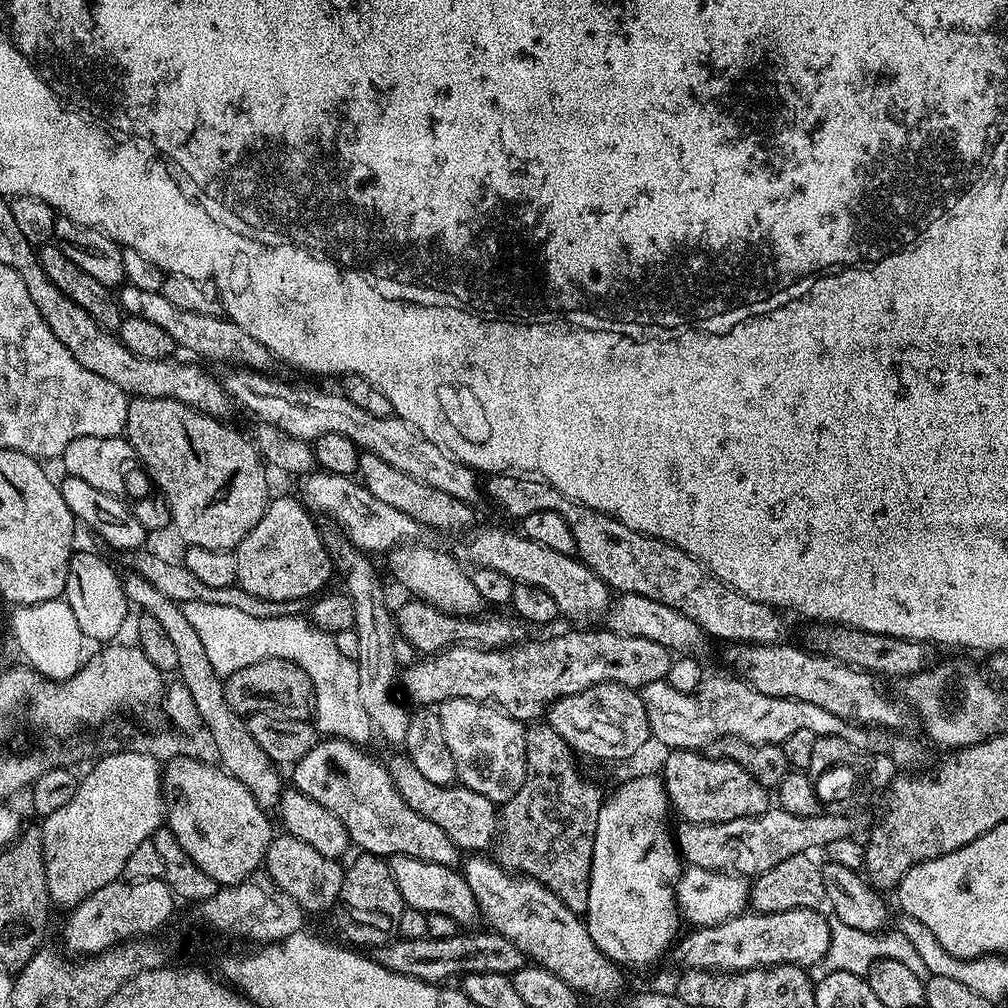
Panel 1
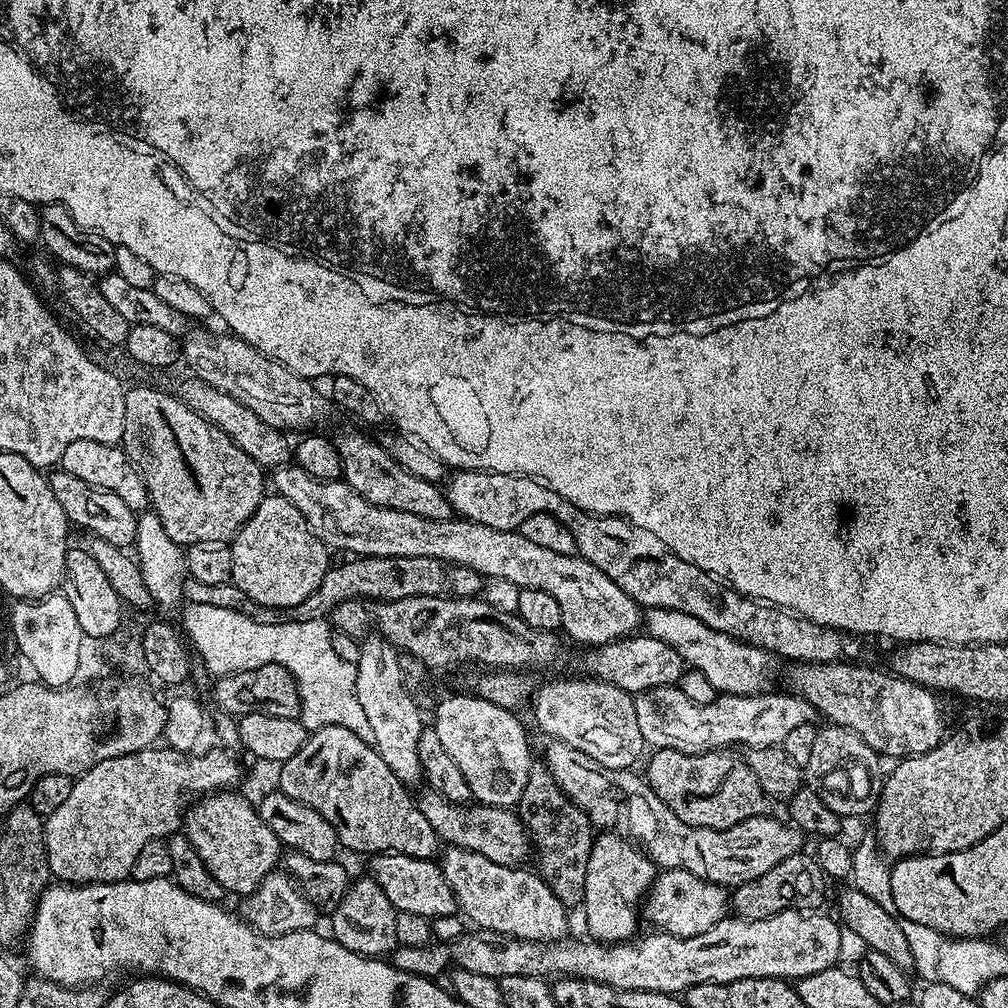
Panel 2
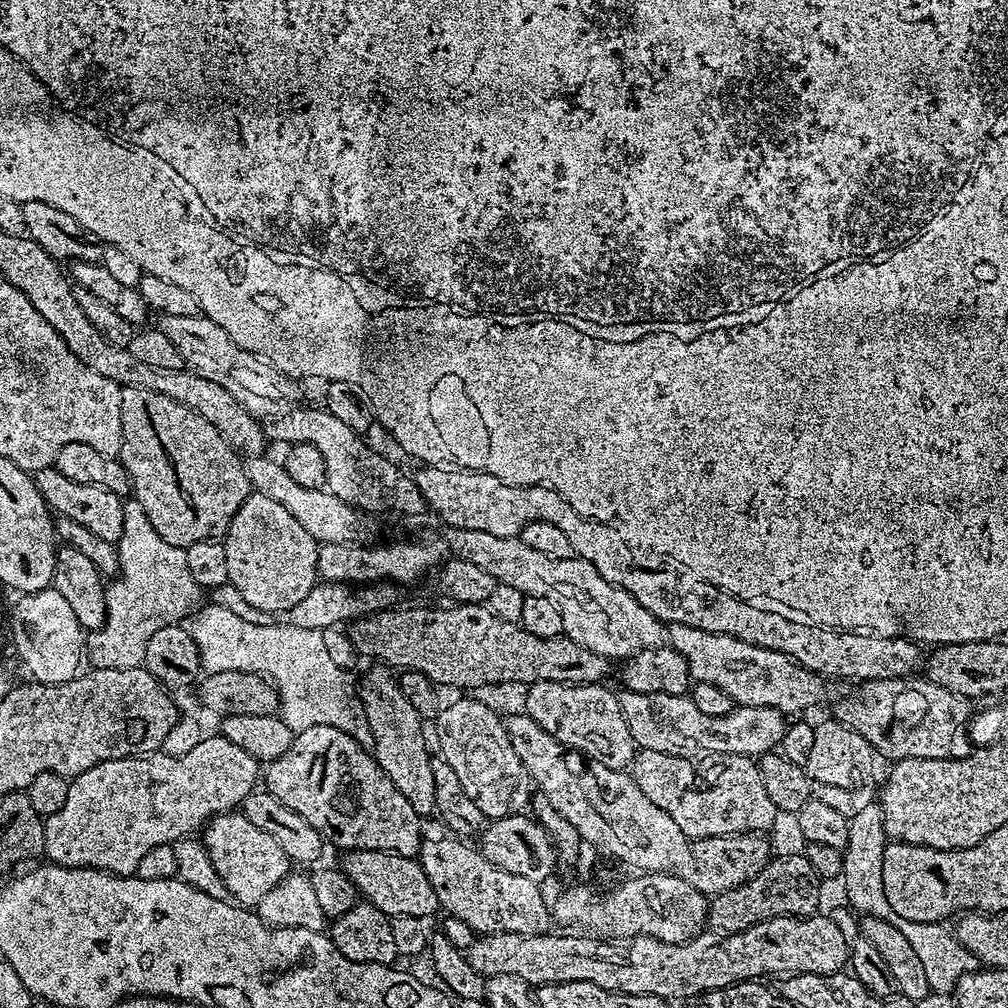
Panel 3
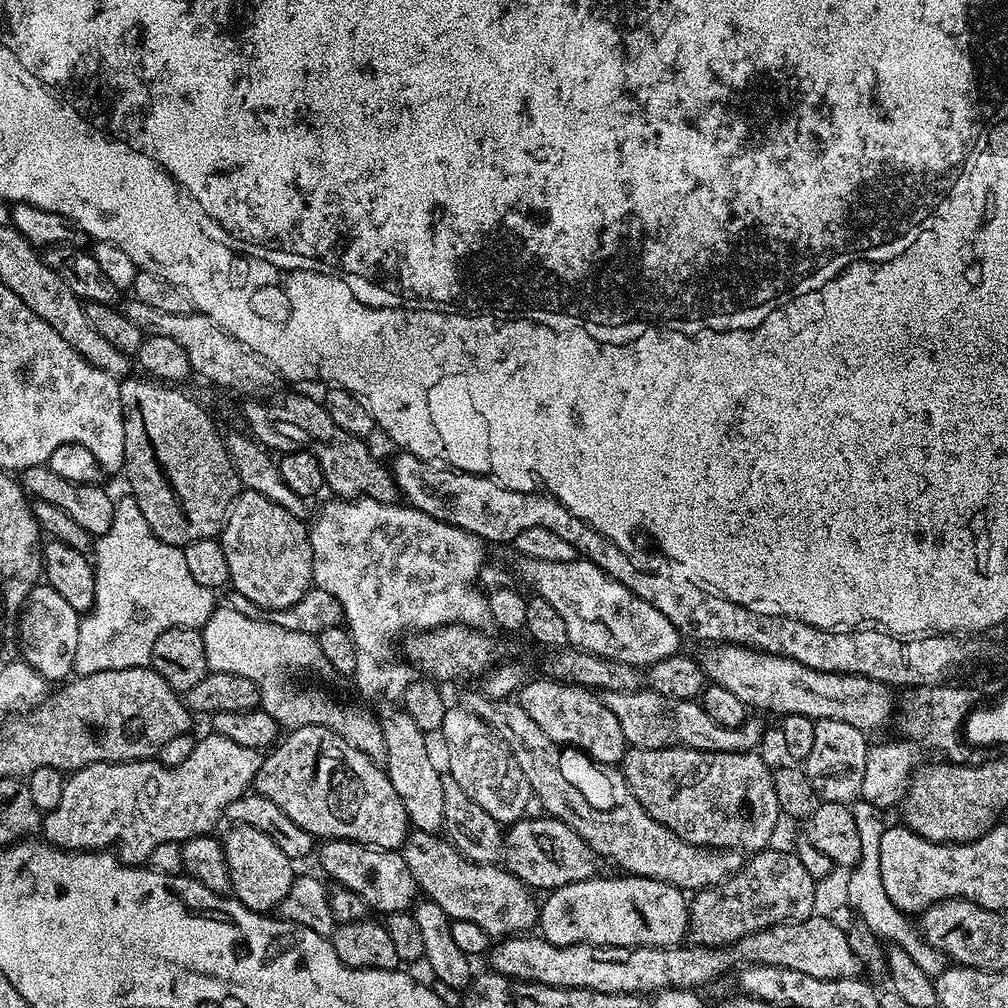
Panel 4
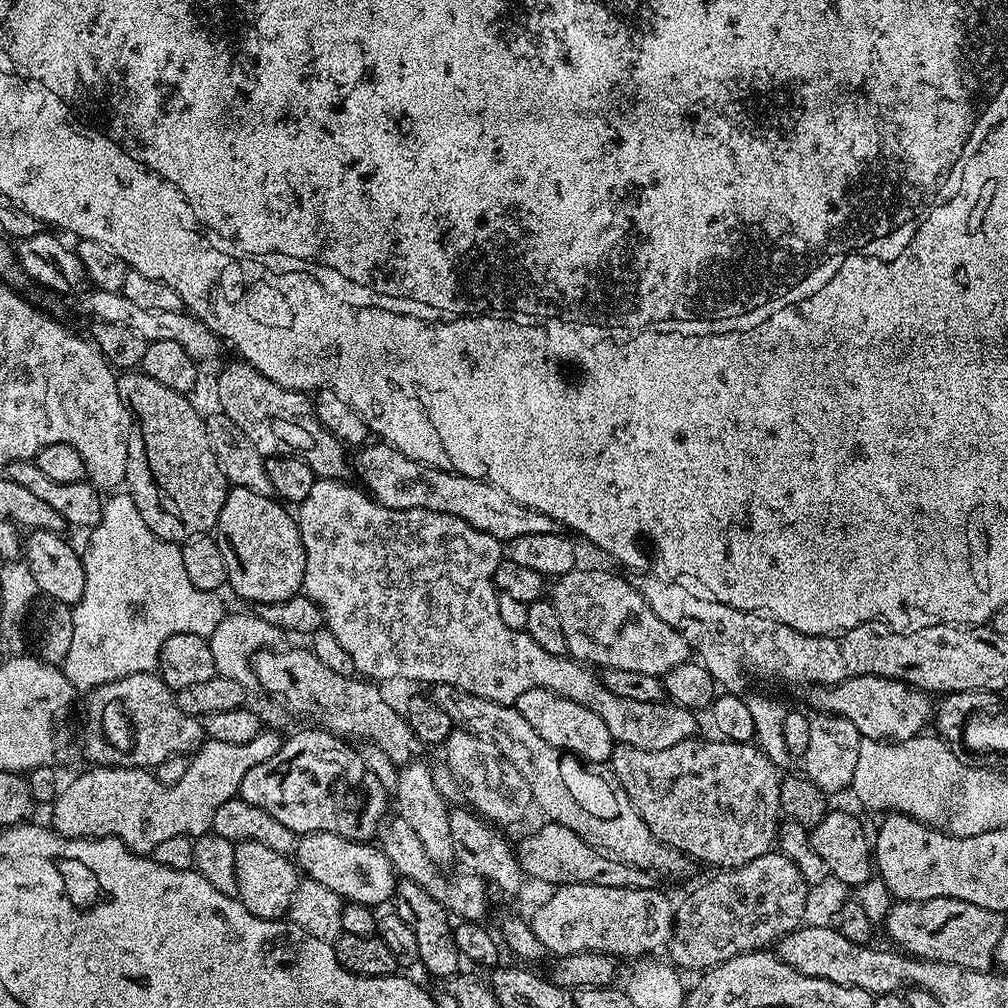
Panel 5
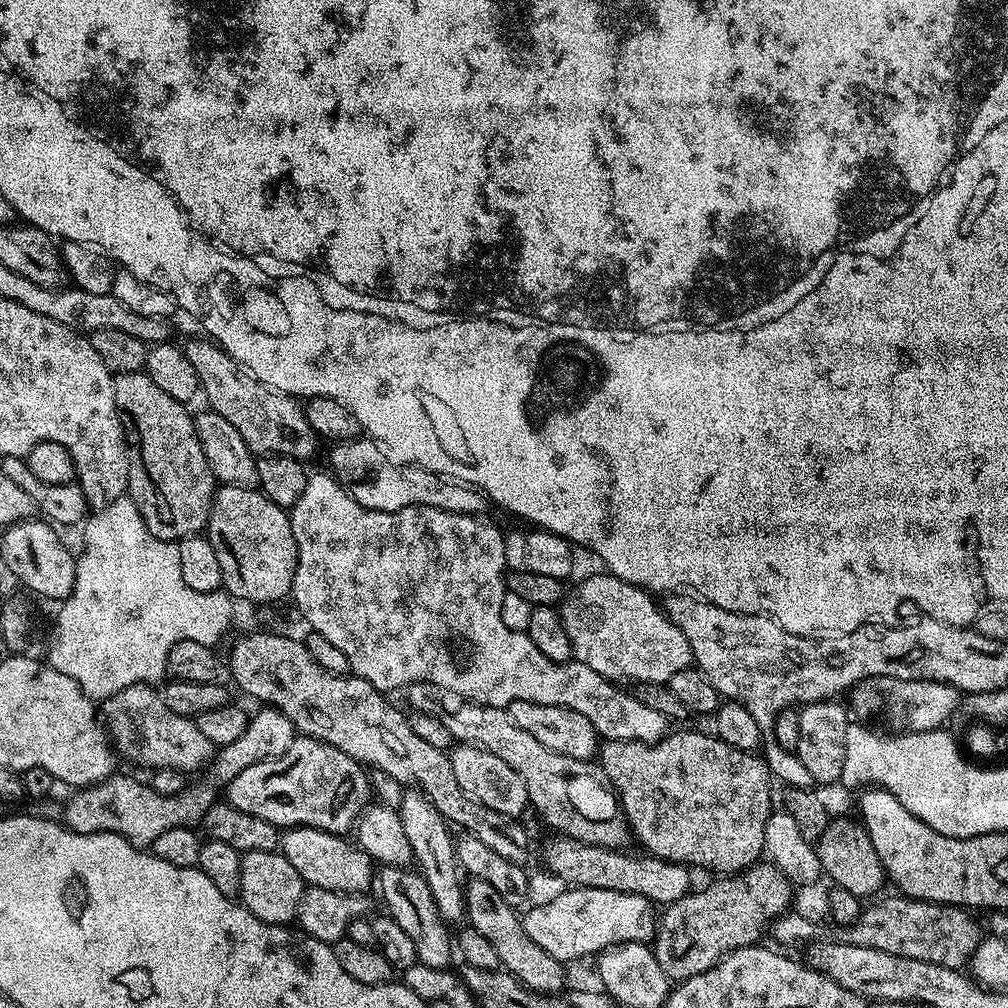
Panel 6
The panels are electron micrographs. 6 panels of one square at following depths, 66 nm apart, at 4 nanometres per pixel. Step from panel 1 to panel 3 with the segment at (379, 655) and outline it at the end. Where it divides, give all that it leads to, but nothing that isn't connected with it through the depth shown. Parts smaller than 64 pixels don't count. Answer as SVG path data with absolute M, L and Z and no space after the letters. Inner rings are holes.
M376 666L368 672L368 677L362 680L360 700L364 704L366 720L370 722L370 732L374 734L372 748L378 766L402 790L406 802L414 806L421 818L428 818L436 812L436 790L434 784L433 757L428 756L428 748L424 745L425 721L406 702L406 694L402 694L393 669L388 666Z

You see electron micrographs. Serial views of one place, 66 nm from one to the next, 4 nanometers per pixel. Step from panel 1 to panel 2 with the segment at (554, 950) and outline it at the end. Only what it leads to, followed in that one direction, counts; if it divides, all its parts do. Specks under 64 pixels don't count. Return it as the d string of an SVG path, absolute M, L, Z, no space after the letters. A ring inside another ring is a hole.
M448 846L443 852L440 869L444 871L459 911L469 921L472 919L476 928L530 942L554 942L569 935L569 909L550 890L543 876L535 871L527 872L529 869L524 866L498 866L498 862L490 862L490 858L482 858L482 854L467 852L465 848Z

